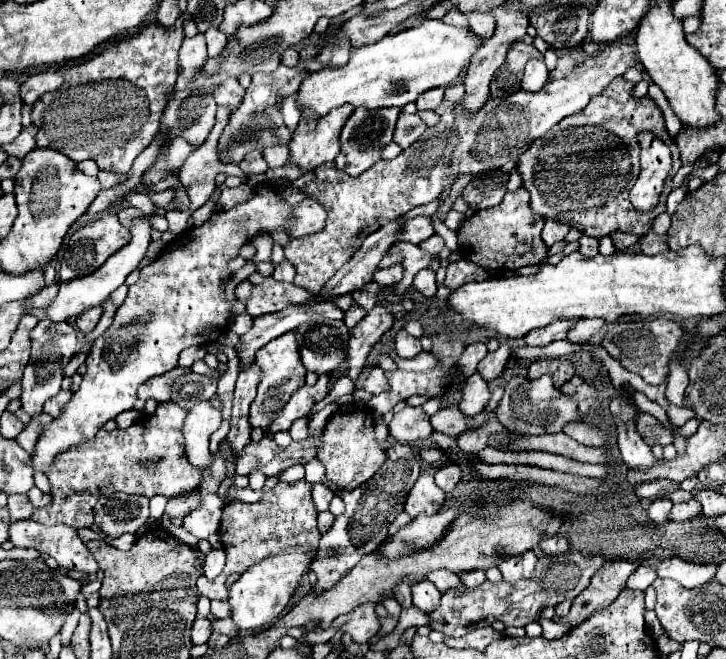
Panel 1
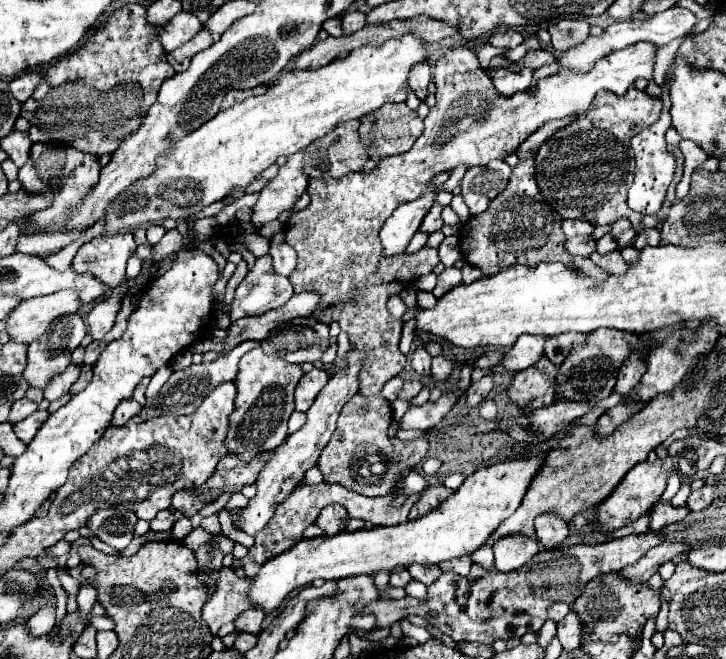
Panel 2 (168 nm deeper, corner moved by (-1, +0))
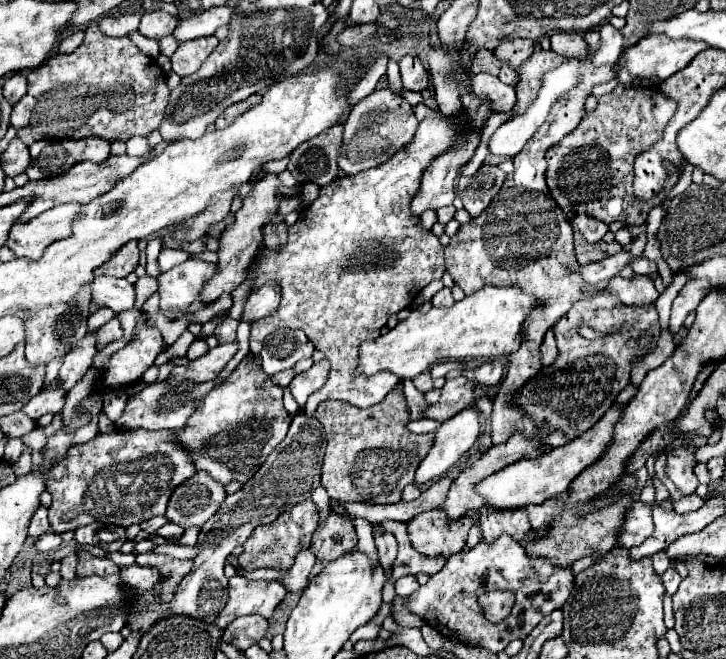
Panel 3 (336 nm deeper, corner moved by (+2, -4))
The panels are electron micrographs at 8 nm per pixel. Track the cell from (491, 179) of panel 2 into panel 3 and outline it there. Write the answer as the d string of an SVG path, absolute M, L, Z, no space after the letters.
M486 164L474 176L458 178L456 194L460 196L460 200L464 202L464 208L472 218L478 216L490 204L490 200L502 188L504 178L506 174L498 166L486 166Z

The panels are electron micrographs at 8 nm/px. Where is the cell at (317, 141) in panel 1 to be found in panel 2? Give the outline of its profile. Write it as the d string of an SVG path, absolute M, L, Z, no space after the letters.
M303 150L287 158L279 174L261 190L259 202L253 206L251 222L265 224L275 220L281 212L289 210L307 188L307 174L303 172Z

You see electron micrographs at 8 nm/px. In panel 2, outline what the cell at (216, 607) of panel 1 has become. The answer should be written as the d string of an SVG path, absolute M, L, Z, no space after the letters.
M250 608L241 613L234 621L237 629L258 636L262 630L265 613L261 609Z

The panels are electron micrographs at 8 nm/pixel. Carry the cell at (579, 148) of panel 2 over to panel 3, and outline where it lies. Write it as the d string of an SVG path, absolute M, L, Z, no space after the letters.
M642 84L634 86L616 86L614 92L598 98L598 108L588 112L578 128L568 134L562 142L546 152L548 160L548 188L566 214L588 214L606 224L620 220L630 226L640 226L646 222L648 212L664 200L672 190L672 176L676 168L666 162L668 182L660 196L650 202L638 202L634 198L634 158L654 146L662 138L666 122L674 116L674 100L666 98L658 88L646 88Z

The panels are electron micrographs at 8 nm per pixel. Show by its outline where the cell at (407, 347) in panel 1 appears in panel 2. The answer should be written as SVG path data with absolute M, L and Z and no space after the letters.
M423 346L415 348L415 350L411 352L409 360L411 360L411 366L413 366L415 372L419 372L419 374L427 374L427 376L429 376L429 372L431 372L431 356L425 352Z

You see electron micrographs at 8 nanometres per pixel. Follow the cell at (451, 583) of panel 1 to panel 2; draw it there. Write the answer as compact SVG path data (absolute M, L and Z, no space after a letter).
M413 564L407 568L411 578L423 582L423 584L433 584L439 576L441 576L441 568L439 566L421 566L421 564Z

